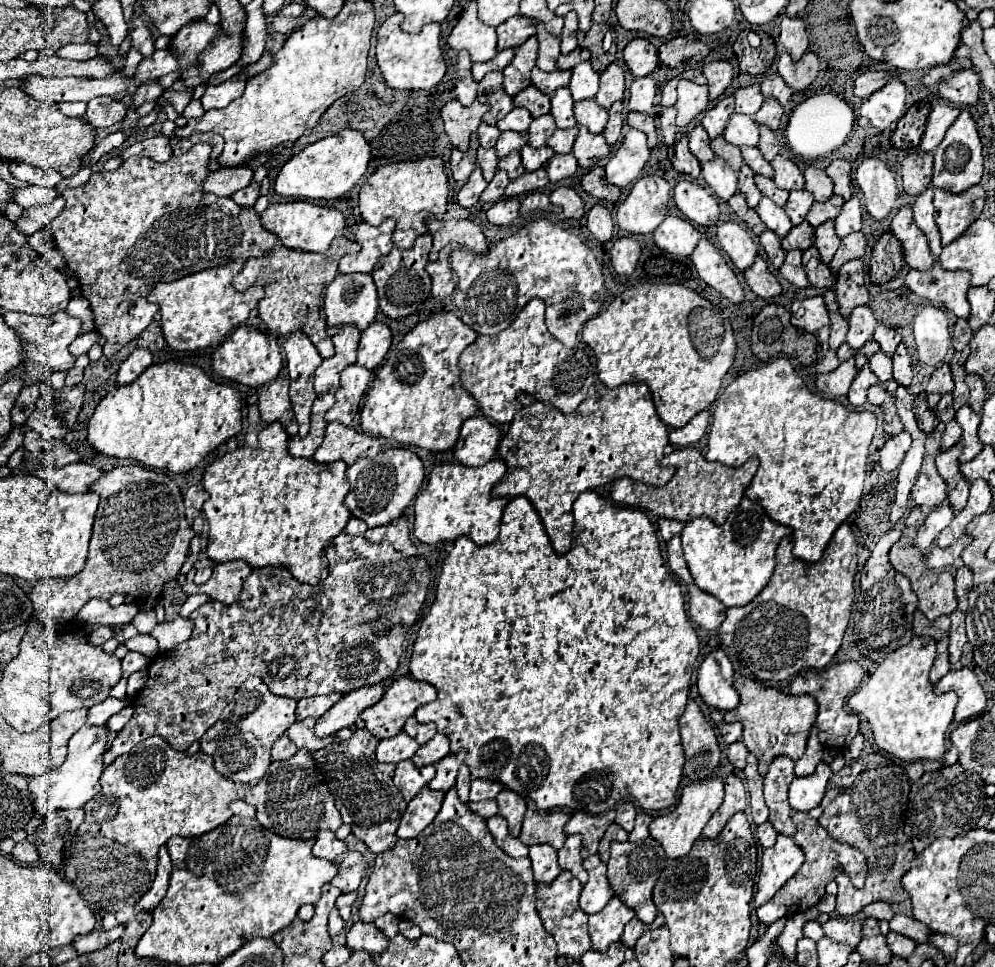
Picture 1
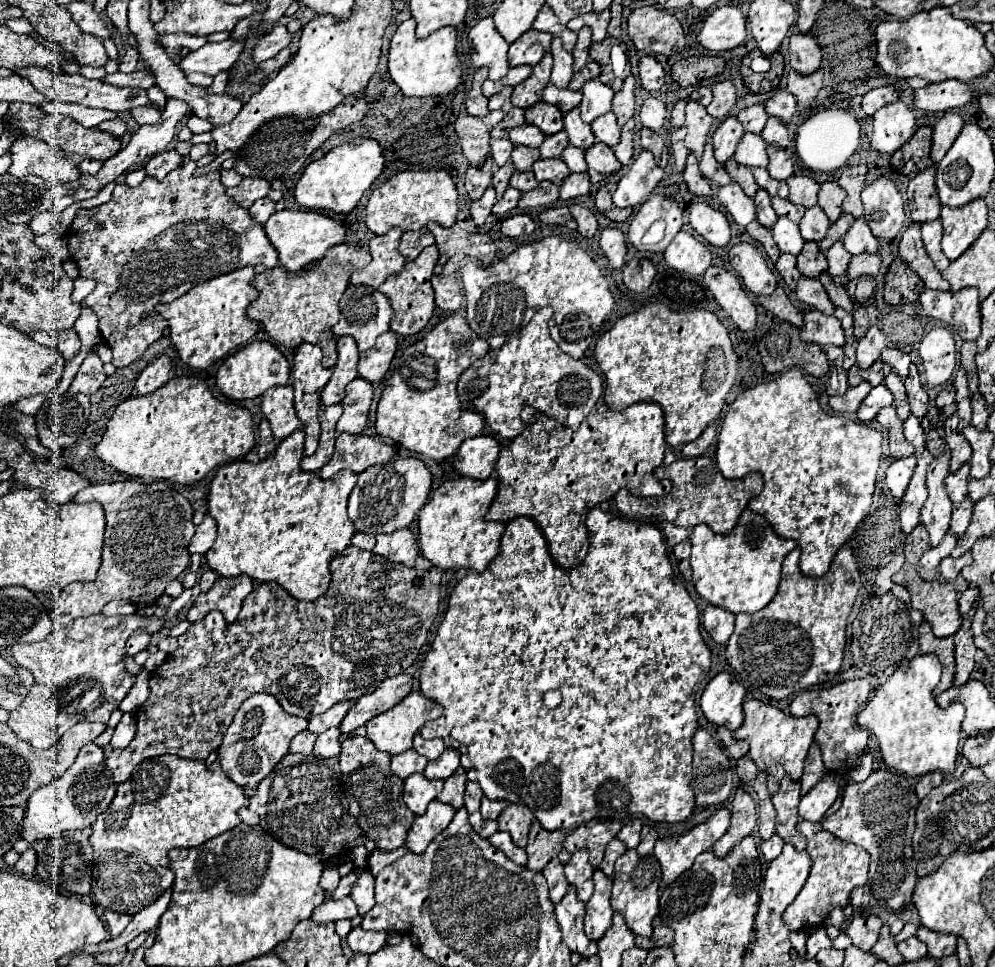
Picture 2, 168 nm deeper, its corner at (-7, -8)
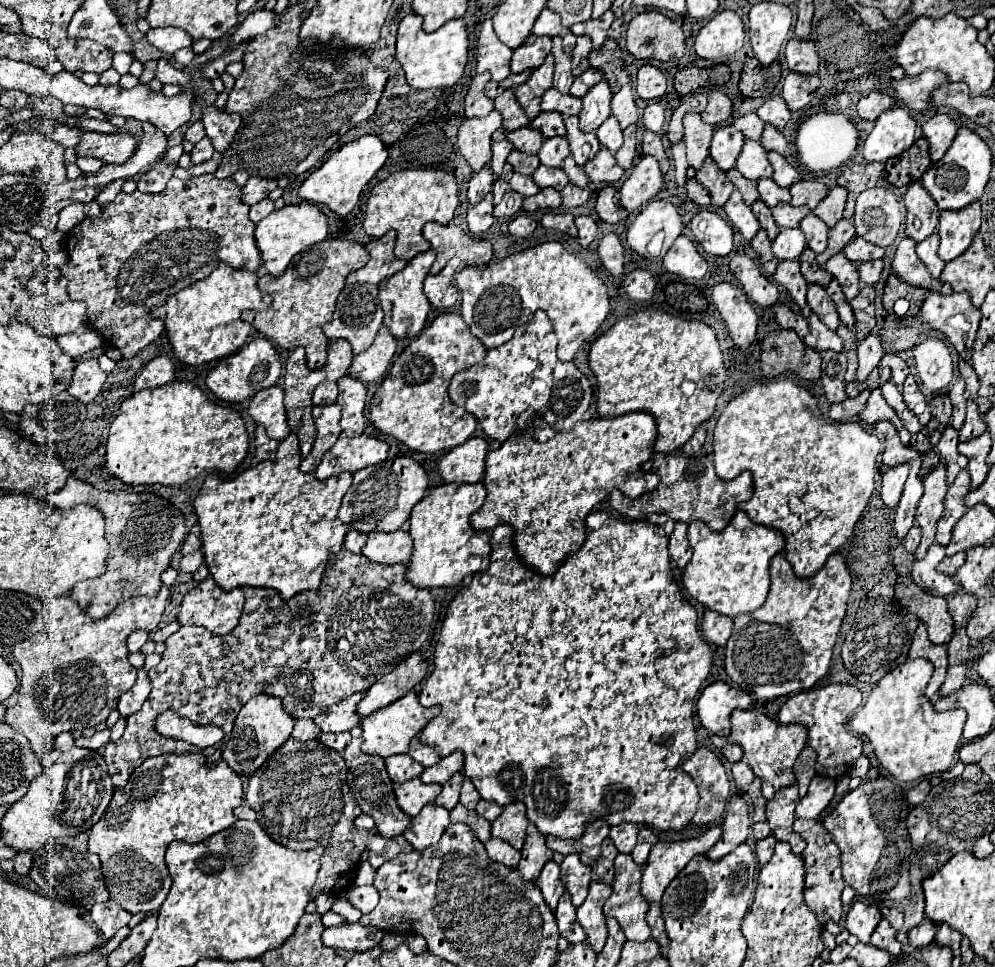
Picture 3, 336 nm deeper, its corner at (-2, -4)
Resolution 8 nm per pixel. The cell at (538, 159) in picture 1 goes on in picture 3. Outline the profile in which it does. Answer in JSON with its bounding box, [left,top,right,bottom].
[531,165,569,191]

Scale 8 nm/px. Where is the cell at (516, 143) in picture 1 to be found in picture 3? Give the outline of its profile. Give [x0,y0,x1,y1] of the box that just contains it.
[507,149,539,175]

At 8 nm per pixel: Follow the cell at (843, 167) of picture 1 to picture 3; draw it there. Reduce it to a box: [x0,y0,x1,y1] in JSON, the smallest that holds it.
[837,163,883,219]

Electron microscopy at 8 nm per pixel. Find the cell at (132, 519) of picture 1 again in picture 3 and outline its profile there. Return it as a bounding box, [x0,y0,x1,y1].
[47,477,185,619]

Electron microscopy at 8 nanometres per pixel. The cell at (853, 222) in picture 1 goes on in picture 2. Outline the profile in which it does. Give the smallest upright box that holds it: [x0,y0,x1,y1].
[842,217,878,255]

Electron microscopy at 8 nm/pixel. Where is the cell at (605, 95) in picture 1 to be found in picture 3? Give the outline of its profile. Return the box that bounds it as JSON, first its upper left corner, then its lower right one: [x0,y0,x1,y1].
[611,85,639,129]

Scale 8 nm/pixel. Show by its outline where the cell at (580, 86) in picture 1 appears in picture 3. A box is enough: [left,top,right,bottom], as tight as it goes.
[579,81,611,131]

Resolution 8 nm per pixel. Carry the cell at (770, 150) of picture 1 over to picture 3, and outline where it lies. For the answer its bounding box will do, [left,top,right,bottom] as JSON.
[769,151,799,187]

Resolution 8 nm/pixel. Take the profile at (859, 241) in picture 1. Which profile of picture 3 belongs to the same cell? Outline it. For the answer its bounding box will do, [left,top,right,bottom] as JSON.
[857,259,883,285]

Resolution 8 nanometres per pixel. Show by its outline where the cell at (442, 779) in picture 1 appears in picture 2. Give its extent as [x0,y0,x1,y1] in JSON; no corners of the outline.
[438,769,466,811]

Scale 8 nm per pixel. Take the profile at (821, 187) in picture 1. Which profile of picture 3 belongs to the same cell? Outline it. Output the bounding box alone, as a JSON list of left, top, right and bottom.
[815,187,847,227]

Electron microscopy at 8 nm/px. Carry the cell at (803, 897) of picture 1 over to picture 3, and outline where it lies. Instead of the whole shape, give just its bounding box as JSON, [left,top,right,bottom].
[793,819,845,925]

